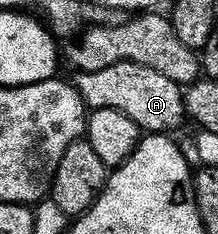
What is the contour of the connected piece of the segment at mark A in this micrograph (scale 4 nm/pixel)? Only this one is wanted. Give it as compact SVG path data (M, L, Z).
M130 61L111 63L97 71L80 71L74 79L74 85L84 98L84 106L89 109L109 107L126 113L144 133L172 133L180 122L186 119L184 108L184 91L181 84L162 77L158 69L138 65Z

